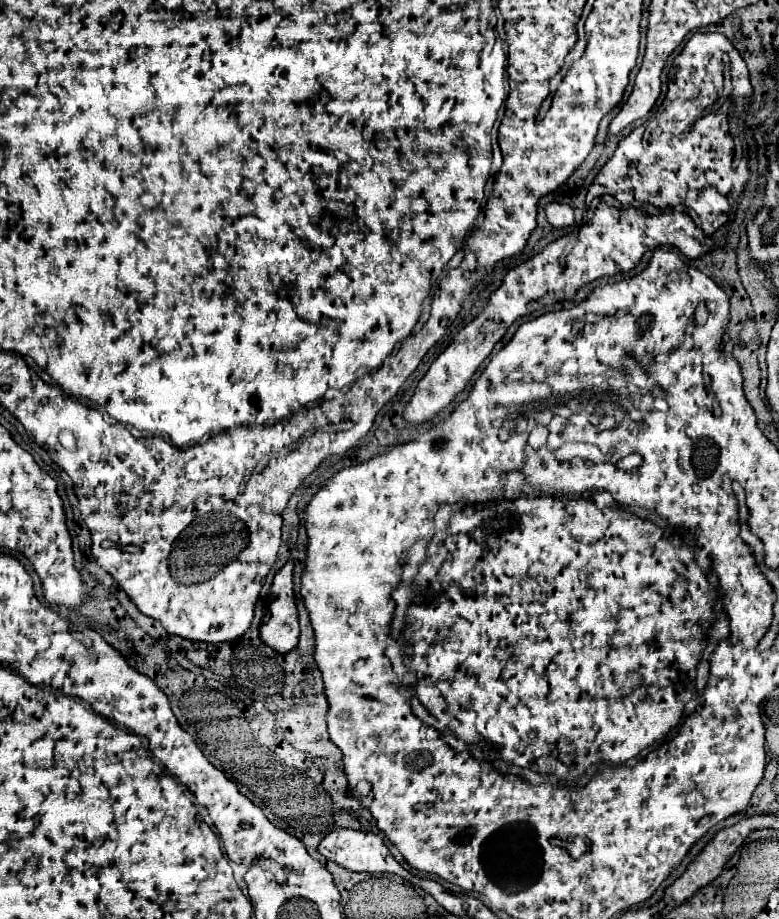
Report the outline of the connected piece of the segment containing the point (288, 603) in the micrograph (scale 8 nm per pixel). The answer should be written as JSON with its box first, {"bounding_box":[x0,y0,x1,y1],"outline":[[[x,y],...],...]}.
{"bounding_box":[259,560,299,654],"outline":[[[289,560],[273,578],[269,594],[267,624],[259,628],[259,638],[279,654],[287,654],[297,646],[299,620],[293,594],[293,560]]]}

